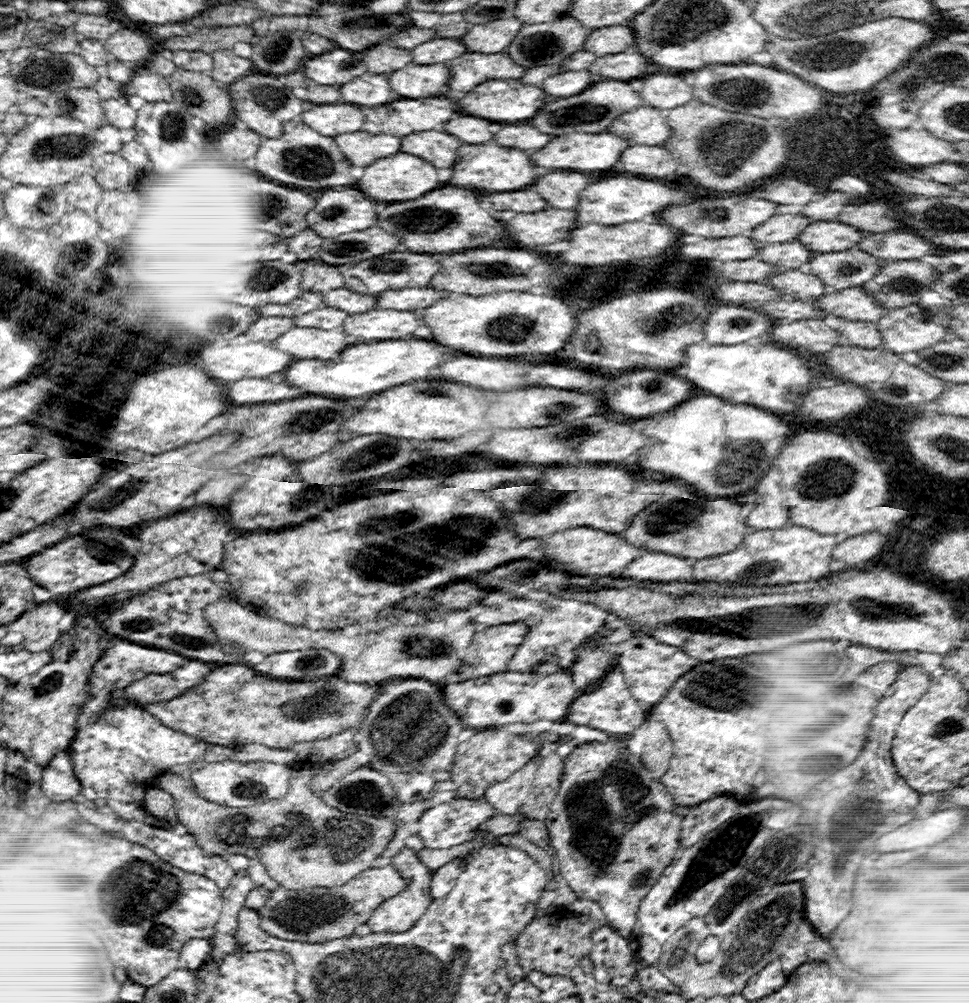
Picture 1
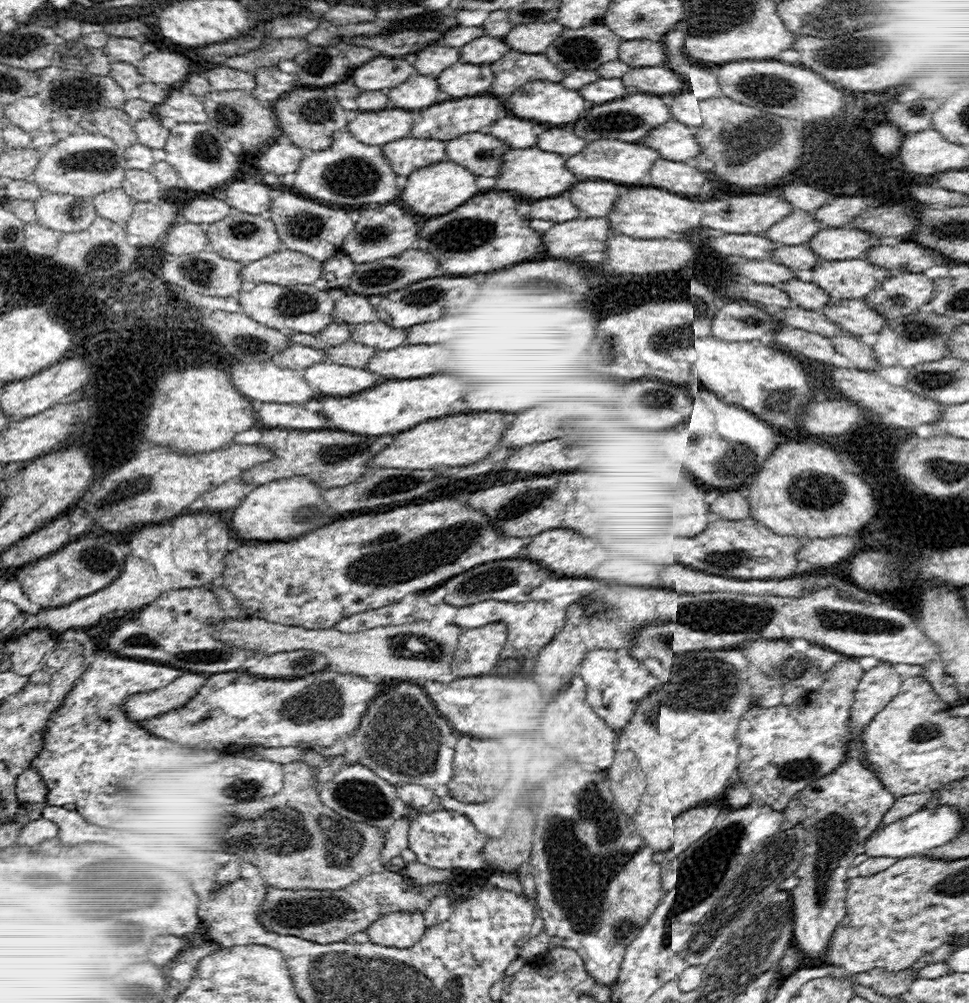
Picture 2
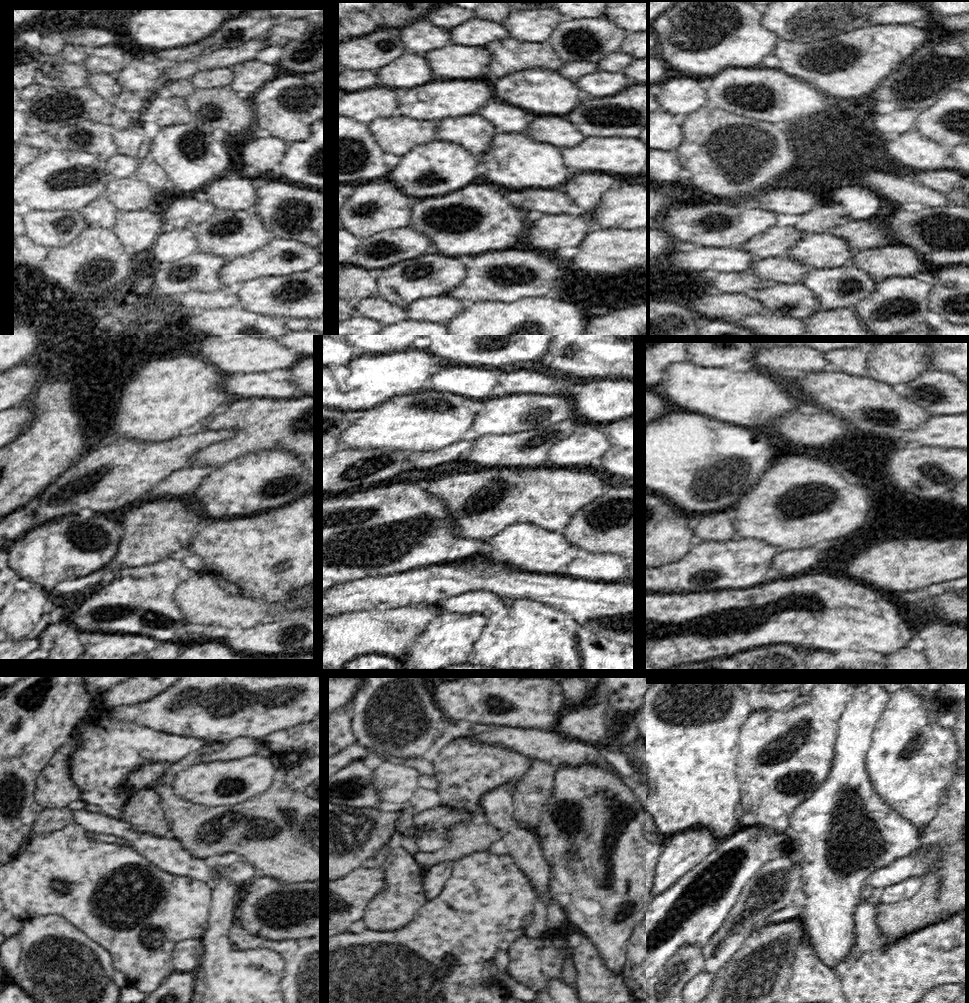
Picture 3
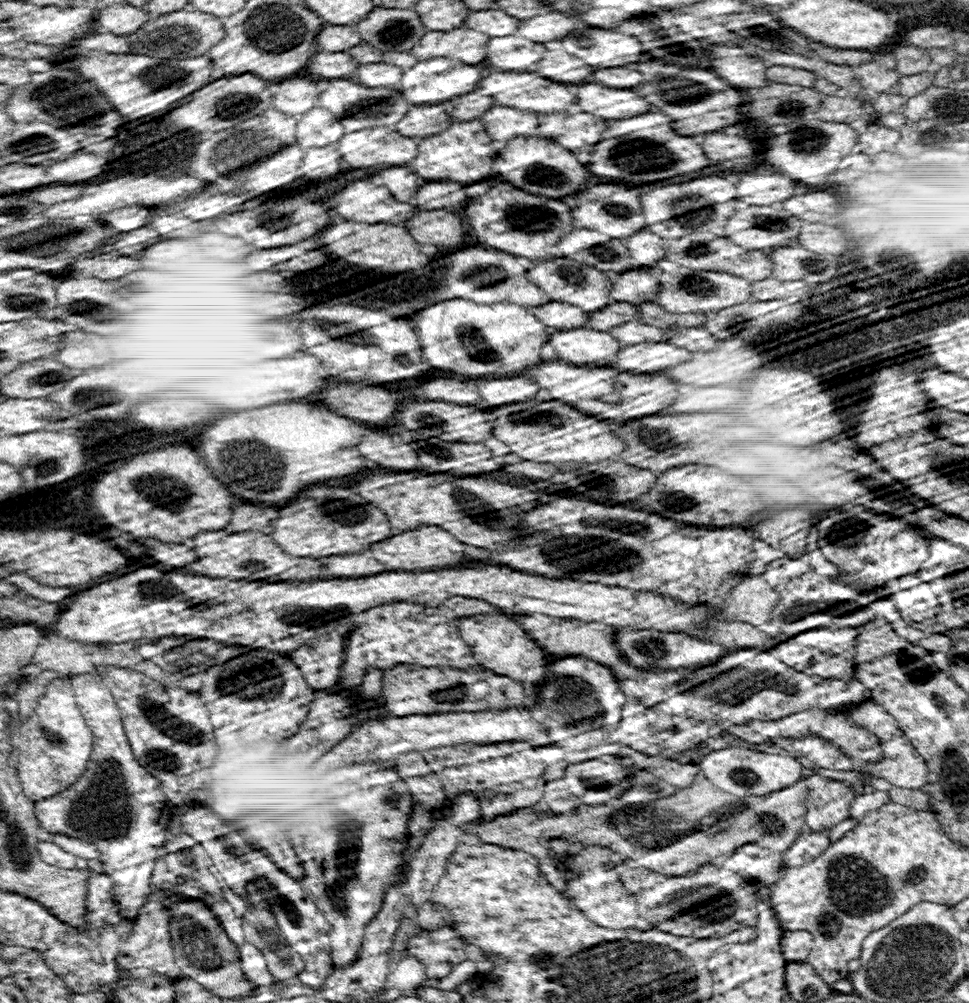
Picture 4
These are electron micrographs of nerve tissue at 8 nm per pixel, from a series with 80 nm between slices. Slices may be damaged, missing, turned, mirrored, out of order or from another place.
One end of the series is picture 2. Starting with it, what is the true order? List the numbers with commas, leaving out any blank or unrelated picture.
2, 1, 3, 4

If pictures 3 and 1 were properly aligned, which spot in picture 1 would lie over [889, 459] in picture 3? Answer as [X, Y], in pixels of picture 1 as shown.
[901, 430]

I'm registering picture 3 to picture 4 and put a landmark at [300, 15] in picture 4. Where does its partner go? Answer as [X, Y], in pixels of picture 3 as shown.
[669, 12]

